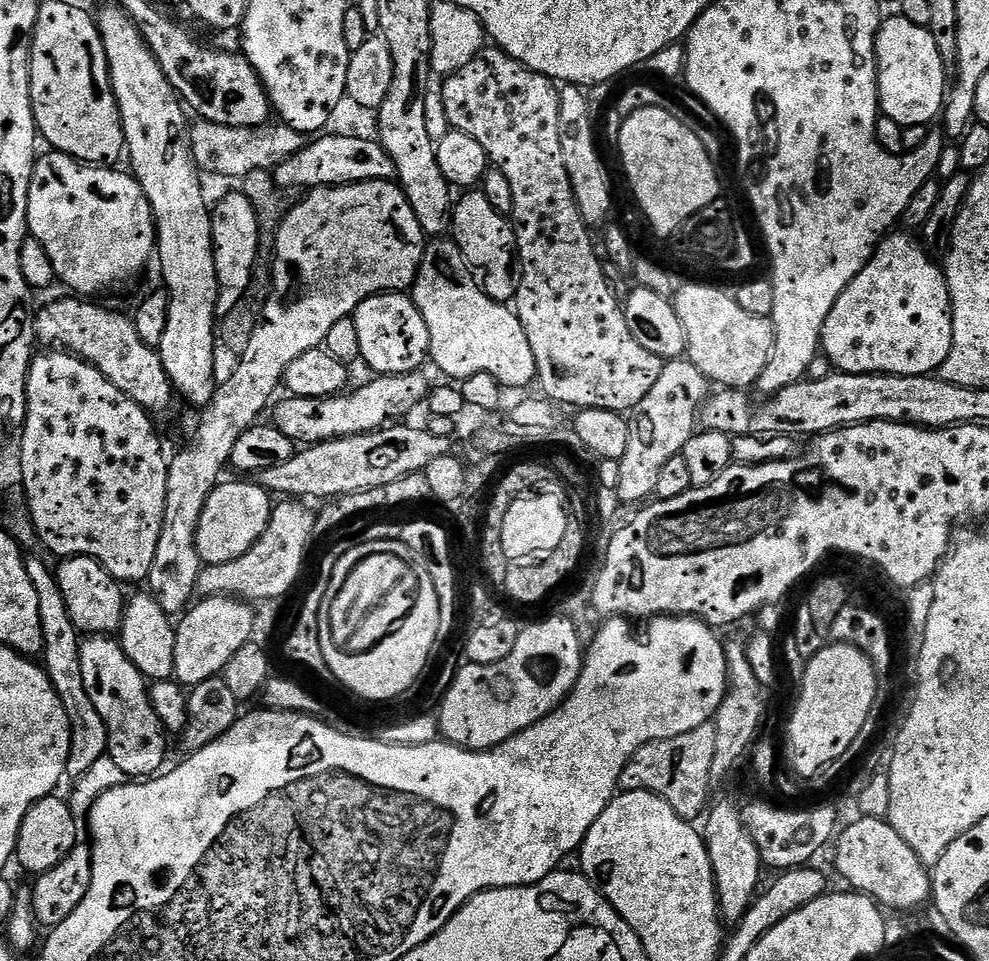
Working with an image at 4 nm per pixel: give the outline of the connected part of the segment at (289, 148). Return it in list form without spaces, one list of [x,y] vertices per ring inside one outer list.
[[[201,119],[193,123],[190,128],[190,147],[192,160],[201,173],[213,172],[216,176],[248,176],[251,172],[271,173],[282,162],[294,158],[310,140],[307,135],[294,130],[290,125],[283,122],[267,122],[257,128],[235,128],[228,125],[216,125],[214,122]]]

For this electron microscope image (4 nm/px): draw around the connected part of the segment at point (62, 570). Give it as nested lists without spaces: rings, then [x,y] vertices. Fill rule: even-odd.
[[[69,556],[59,561],[54,571],[56,581],[62,590],[62,598],[66,598],[66,610],[70,614],[70,622],[74,622],[77,632],[88,636],[112,636],[119,633],[123,622],[126,593],[124,594],[121,581],[115,580],[107,570],[94,558],[89,556]]]

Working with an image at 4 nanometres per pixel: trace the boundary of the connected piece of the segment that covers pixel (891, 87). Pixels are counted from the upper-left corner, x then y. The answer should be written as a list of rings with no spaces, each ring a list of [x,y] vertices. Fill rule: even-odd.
[[[902,14],[883,21],[874,41],[876,45],[876,85],[880,91],[880,110],[904,128],[920,128],[939,117],[946,99],[946,62],[934,46],[927,28],[910,22]]]

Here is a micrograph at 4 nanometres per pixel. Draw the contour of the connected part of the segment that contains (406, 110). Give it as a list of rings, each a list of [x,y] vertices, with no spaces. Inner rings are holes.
[[[396,36],[388,52],[392,55],[392,81],[375,117],[378,139],[394,162],[398,187],[410,202],[414,218],[418,218],[425,237],[440,238],[450,228],[454,195],[438,166],[436,140],[428,133],[427,80],[430,77],[432,36]]]

